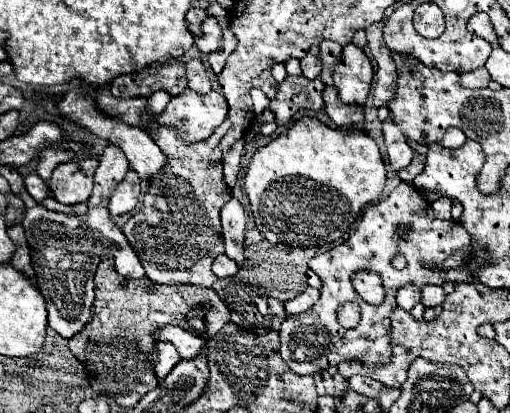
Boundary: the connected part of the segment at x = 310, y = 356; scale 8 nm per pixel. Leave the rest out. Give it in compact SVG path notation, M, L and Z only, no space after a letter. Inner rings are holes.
M401 182L385 200L379 200L375 204L369 204L363 212L363 218L357 226L357 230L345 240L341 246L331 248L329 252L323 252L309 260L309 268L321 278L321 298L307 310L295 316L287 316L287 320L281 324L281 358L295 374L315 374L319 370L327 370L329 366L337 366L345 360L349 362L363 362L369 366L387 364L391 352L389 344L389 328L391 328L391 312L397 306L395 294L401 286L413 284L417 288L423 288L427 284L443 286L445 282L457 284L457 282L475 282L473 270L485 268L489 260L489 250L475 246L469 252L469 268L465 264L447 270L445 278L433 272L425 270L425 264L437 264L441 266L443 260L447 260L453 252L473 246L471 234L461 228L455 220L437 220L433 216L431 204L425 200L425 196L411 184ZM399 224L411 226L411 232L405 238L399 238L395 228ZM401 254L407 260L407 266L403 270L393 268L391 260ZM361 270L375 272L383 280L385 288L385 300L379 306L367 304L353 288L353 276ZM345 302L353 302L361 308L361 322L357 328L343 328L337 320L337 312Z

